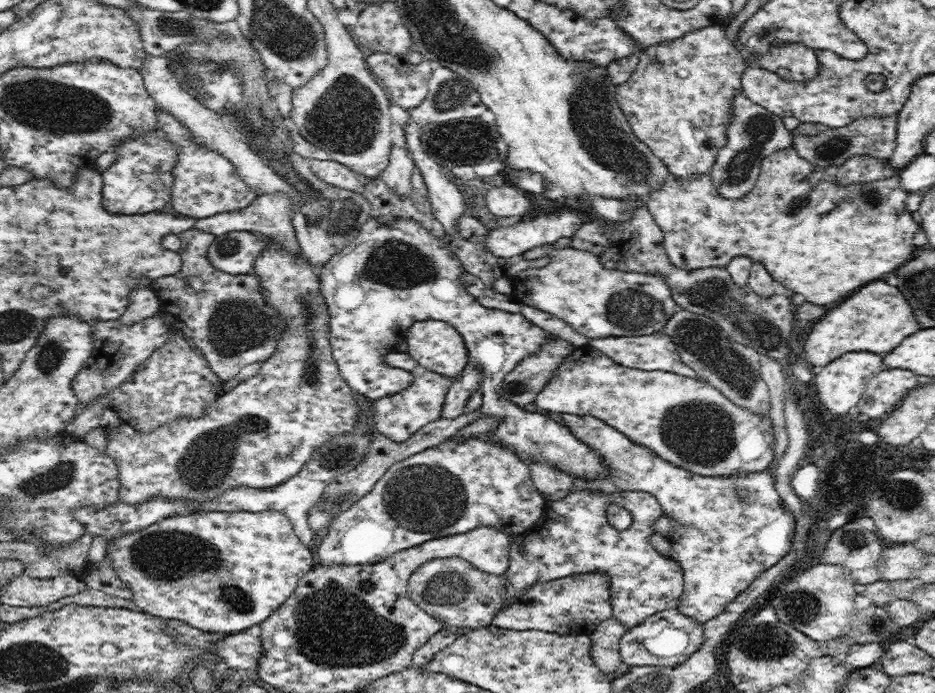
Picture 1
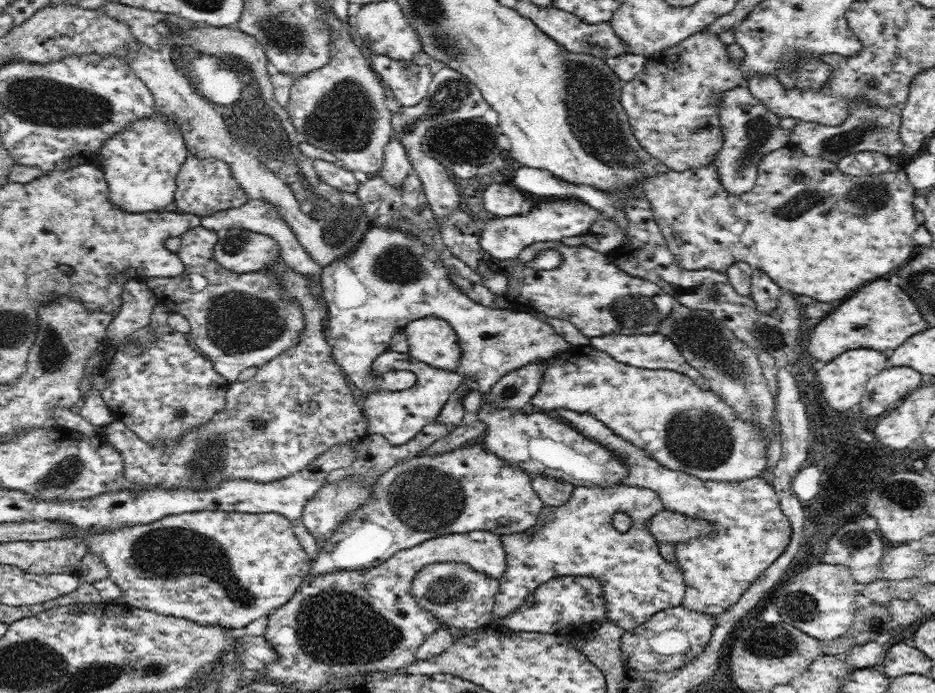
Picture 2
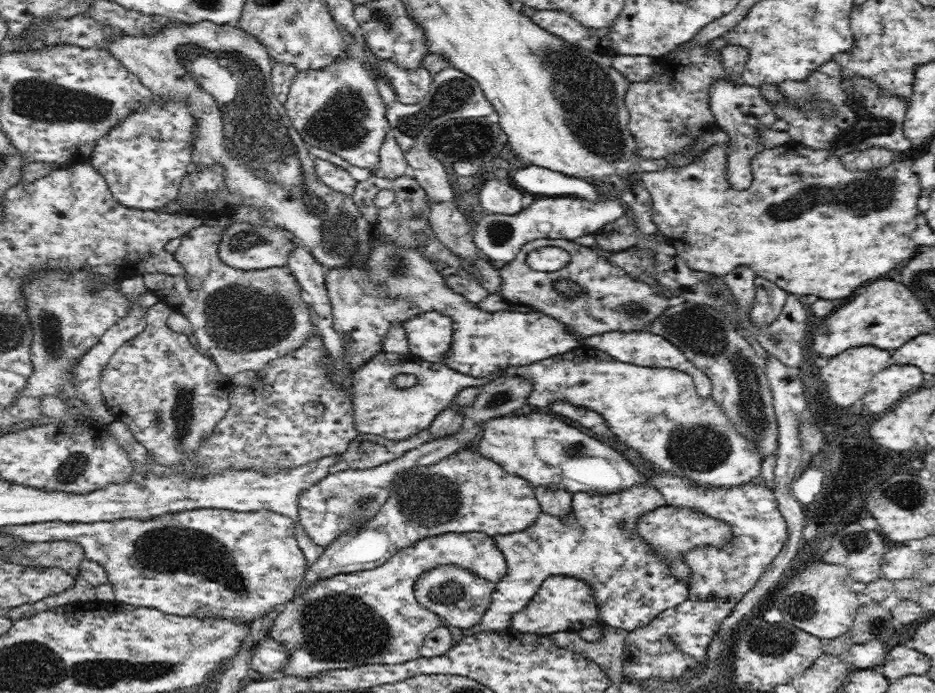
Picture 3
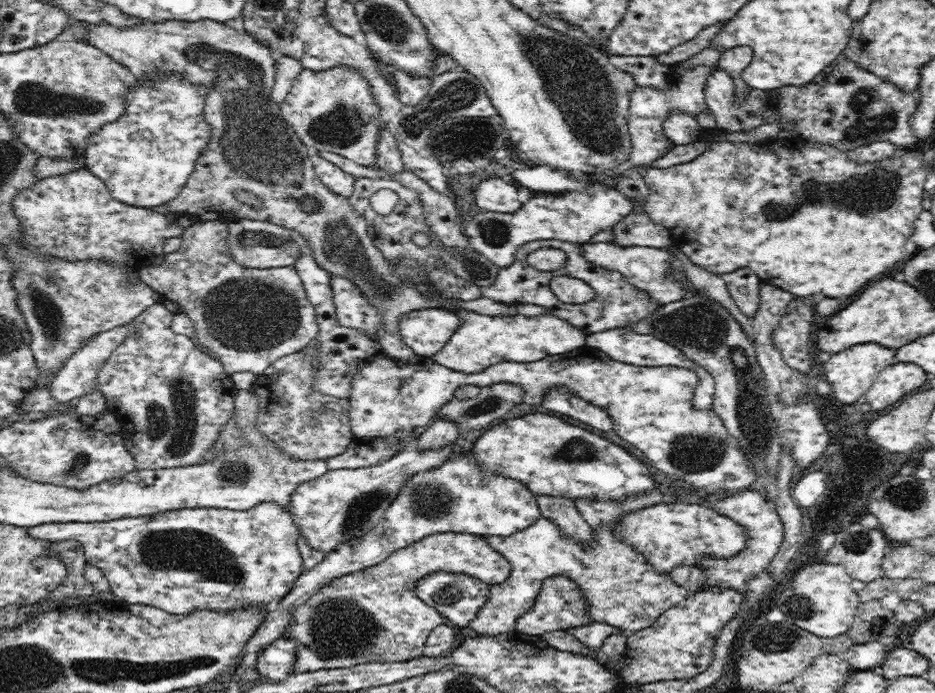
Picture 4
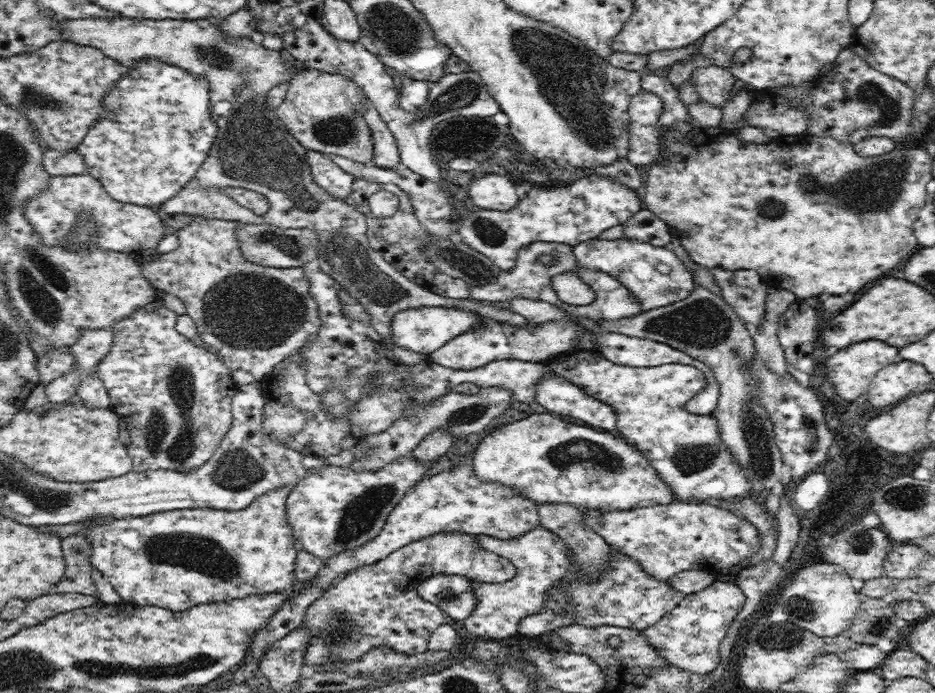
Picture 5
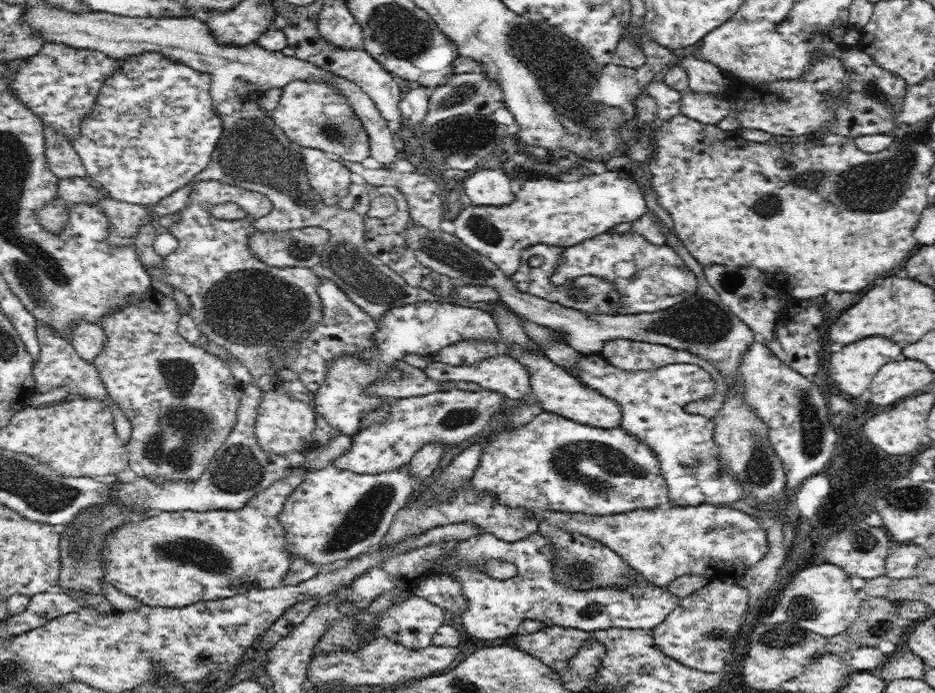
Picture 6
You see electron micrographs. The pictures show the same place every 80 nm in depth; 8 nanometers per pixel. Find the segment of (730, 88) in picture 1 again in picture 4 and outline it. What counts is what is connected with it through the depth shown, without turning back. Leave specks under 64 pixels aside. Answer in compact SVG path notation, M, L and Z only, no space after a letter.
M716 64L708 67L704 65L695 66L693 69L682 71L676 74L674 70L676 65L670 65L667 84L669 87L665 90L659 90L651 87L637 85L634 92L630 94L629 115L627 127L632 139L632 148L629 156L629 161L632 165L648 165L658 158L662 158L672 147L674 143L664 135L664 120L668 118L668 114L672 110L679 110L686 114L692 115L694 118L704 110L708 109L705 101L704 85L707 81L707 76L712 71L715 71Z

